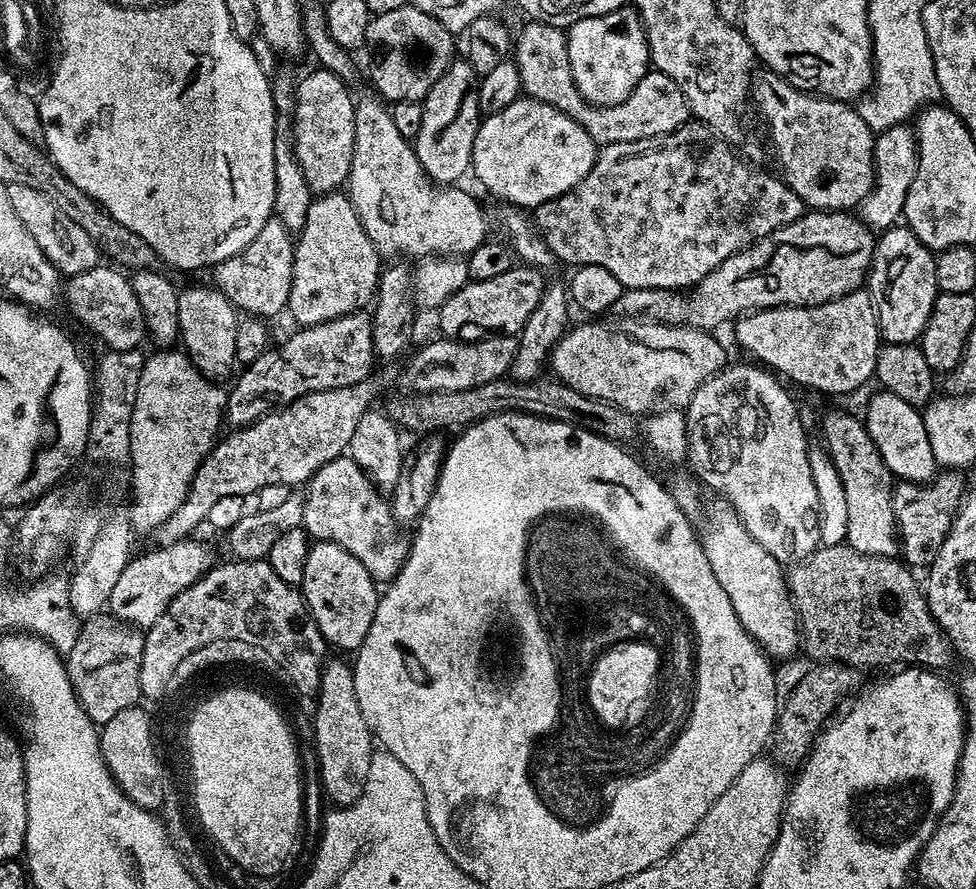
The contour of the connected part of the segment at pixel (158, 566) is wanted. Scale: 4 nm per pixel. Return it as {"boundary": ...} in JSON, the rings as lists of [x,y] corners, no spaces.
{"boundary":[[[196,538],[179,540],[173,544],[152,546],[141,556],[133,555],[119,575],[118,582],[108,599],[107,611],[122,624],[137,630],[147,630],[166,614],[170,602],[183,596],[185,590],[198,582],[213,567],[212,552]]]}

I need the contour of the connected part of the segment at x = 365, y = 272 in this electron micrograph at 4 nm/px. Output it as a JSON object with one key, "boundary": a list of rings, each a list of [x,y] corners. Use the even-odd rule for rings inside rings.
{"boundary":[[[340,190],[317,195],[306,210],[305,225],[294,240],[294,278],[290,282],[287,315],[292,315],[297,325],[309,328],[318,322],[330,322],[339,316],[367,309],[376,295],[381,271],[382,257],[370,242],[347,195]]]}

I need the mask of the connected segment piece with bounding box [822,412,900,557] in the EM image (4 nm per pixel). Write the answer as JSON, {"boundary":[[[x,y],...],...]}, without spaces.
{"boundary":[[[844,412],[826,413],[822,443],[842,478],[846,503],[850,506],[846,543],[864,556],[895,557],[900,552],[900,533],[896,530],[892,505],[894,477],[886,462],[882,462],[882,454],[878,454],[878,446],[874,446],[863,419]]]}

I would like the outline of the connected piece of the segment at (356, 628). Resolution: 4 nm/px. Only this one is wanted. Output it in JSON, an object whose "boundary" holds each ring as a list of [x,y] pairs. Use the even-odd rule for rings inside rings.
{"boundary":[[[325,540],[313,543],[309,547],[306,558],[306,574],[302,585],[302,595],[305,604],[308,605],[308,614],[314,618],[318,630],[333,649],[345,648],[349,654],[360,649],[366,634],[370,634],[370,622],[374,622],[374,614],[381,593],[378,591],[377,581],[373,580],[366,570],[366,566],[362,566],[362,562],[358,562],[358,558],[354,558],[354,554],[350,554],[350,550],[342,550],[342,546]]]}

